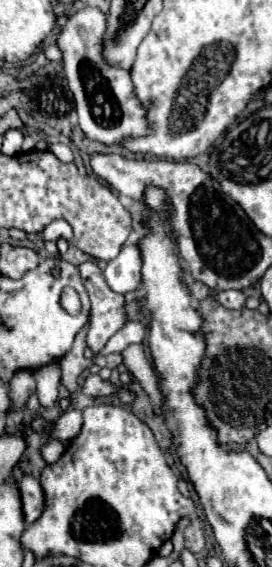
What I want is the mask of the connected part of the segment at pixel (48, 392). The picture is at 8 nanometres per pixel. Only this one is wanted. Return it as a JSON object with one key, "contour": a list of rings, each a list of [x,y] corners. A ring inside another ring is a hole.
{"contour":[[[52,363],[34,373],[36,379],[36,395],[42,407],[52,407],[58,401],[58,385],[60,385],[60,365]]]}

